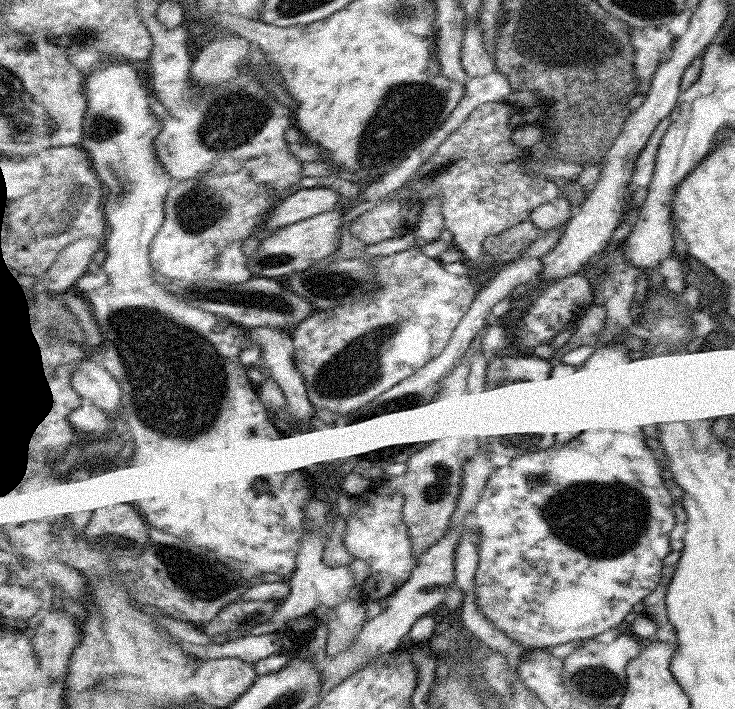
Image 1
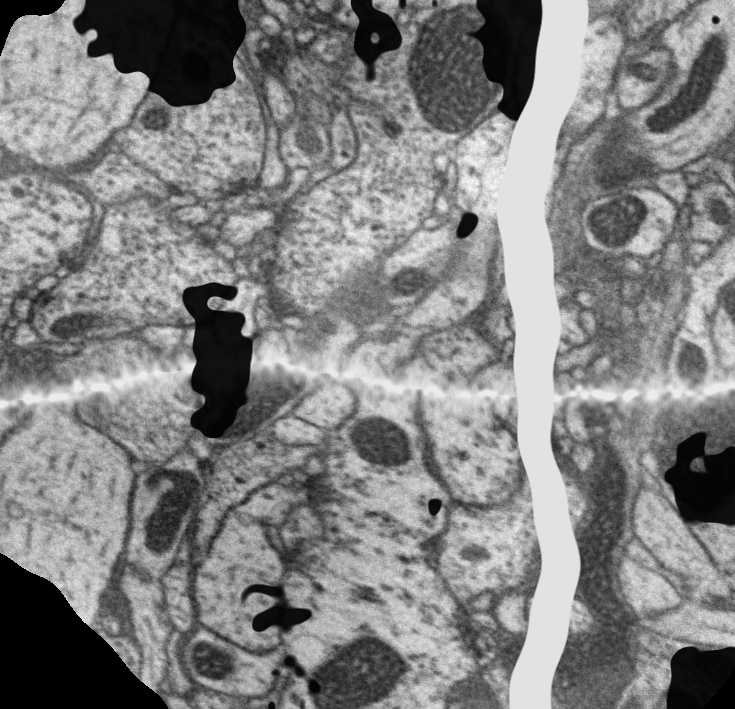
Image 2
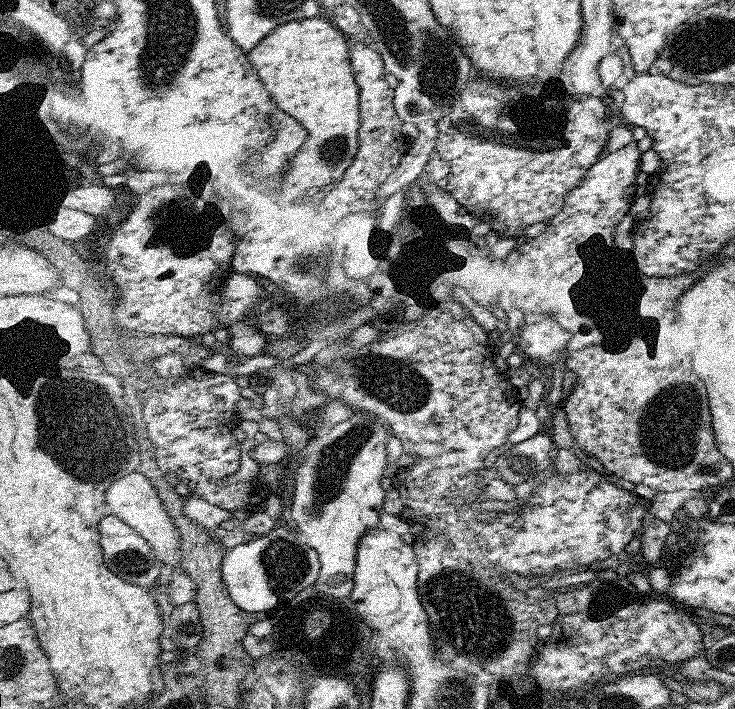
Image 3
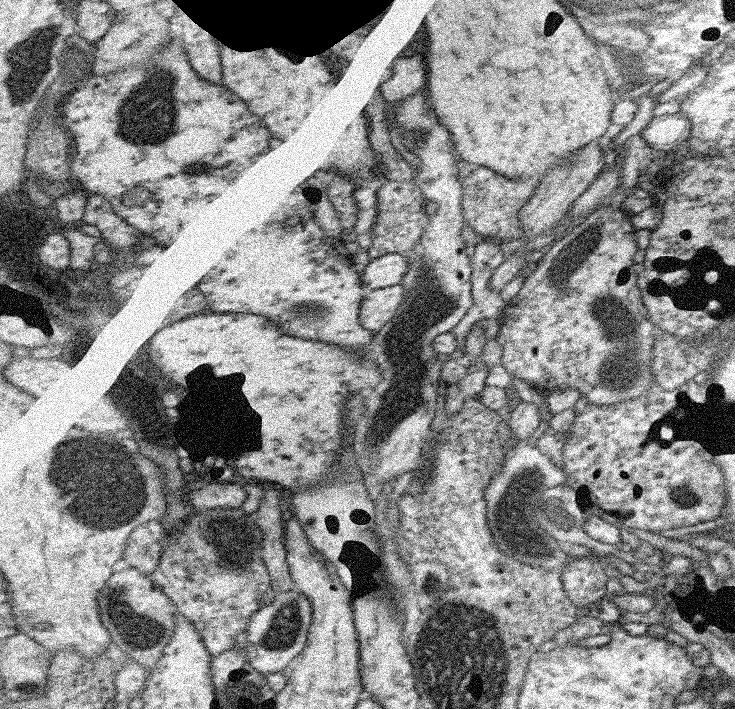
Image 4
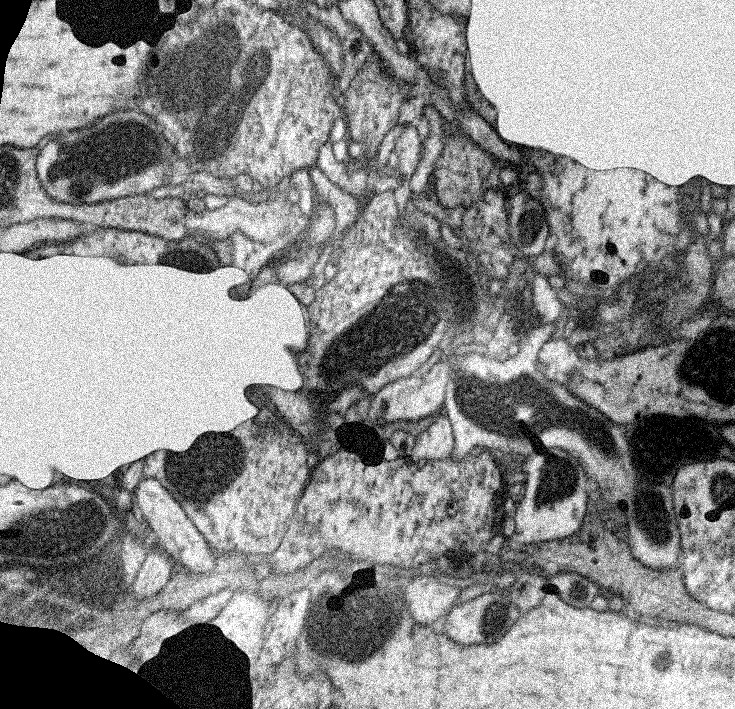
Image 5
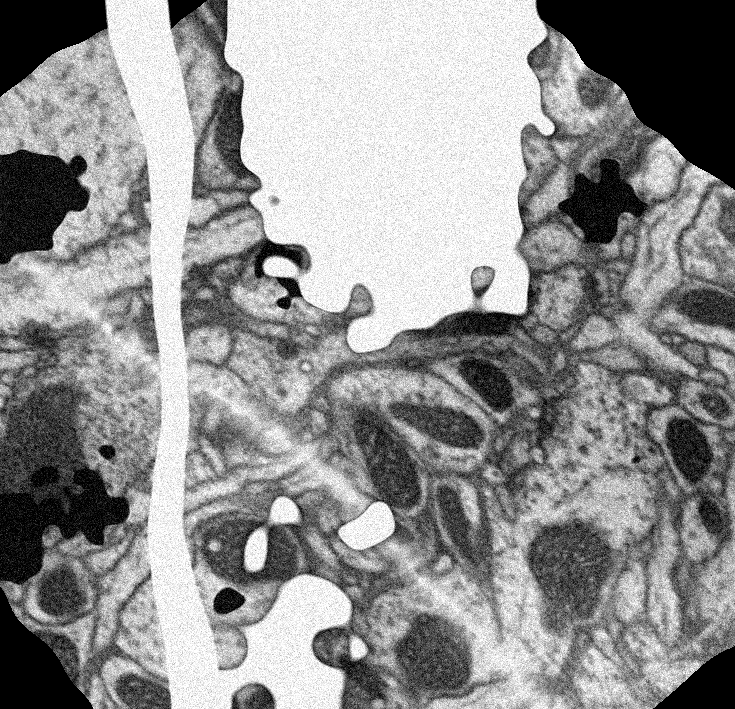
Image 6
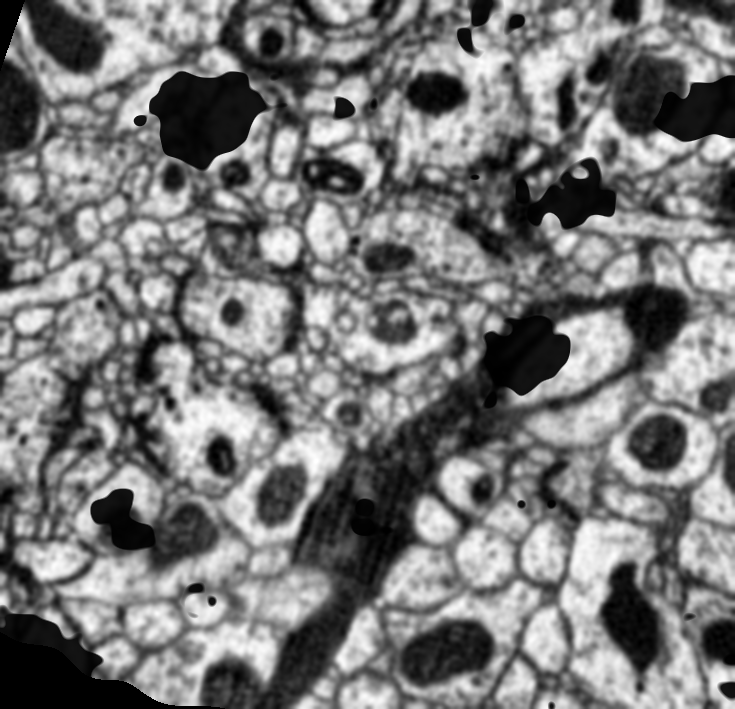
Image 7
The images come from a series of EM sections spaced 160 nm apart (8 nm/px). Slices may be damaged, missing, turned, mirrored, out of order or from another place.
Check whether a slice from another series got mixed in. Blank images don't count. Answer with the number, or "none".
7

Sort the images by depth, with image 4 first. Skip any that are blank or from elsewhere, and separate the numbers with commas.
4, 2, 3, 5, 6, 1

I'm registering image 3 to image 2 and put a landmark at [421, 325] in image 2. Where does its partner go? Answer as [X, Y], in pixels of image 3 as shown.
[341, 391]

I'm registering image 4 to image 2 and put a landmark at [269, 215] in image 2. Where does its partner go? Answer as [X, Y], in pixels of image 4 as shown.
[518, 428]

